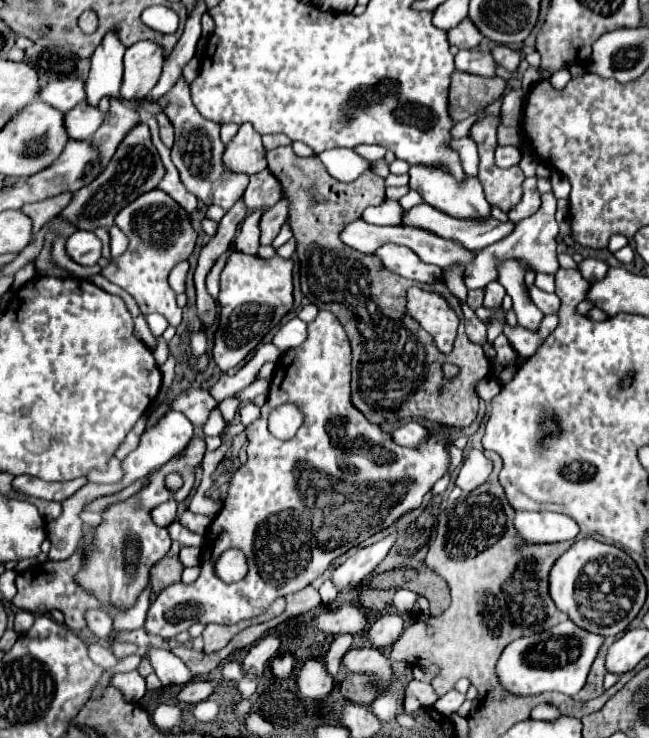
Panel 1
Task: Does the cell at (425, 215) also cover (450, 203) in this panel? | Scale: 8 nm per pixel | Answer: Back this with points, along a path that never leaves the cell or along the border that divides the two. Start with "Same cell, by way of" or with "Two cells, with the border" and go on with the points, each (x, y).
Two cells, with the border (424, 203), (430, 204), (441, 210), (441, 212), (445, 212), (445, 214), (455, 218), (477, 219), (491, 215)

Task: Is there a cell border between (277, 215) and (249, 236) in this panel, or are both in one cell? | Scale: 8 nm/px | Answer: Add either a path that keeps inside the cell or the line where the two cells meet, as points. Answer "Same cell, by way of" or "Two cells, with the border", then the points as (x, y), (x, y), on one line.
Two cells, with the border (260, 245), (260, 221), (263, 217), (263, 214), (268, 210), (268, 207)

